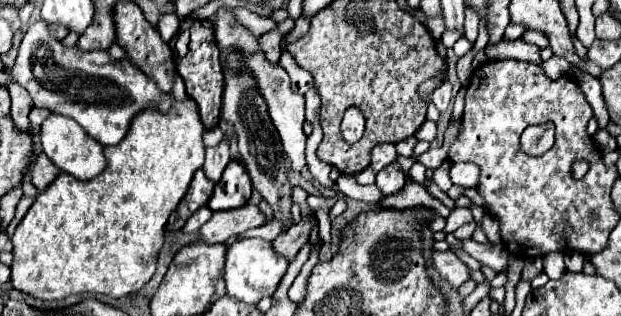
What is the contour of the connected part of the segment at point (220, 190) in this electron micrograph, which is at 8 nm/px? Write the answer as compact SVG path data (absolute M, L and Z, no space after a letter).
M231 159L215 183L213 195L209 199L209 209L213 211L227 211L245 205L251 197L251 179L245 165L237 159Z

